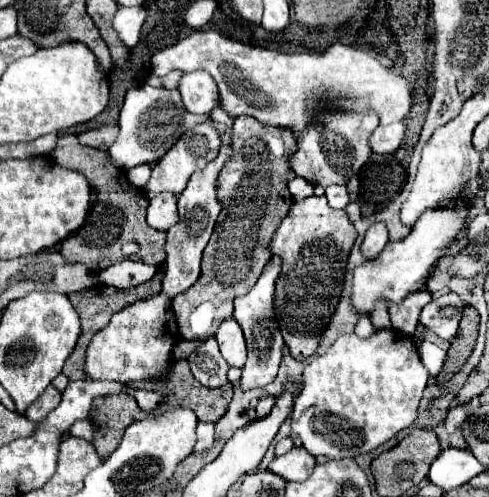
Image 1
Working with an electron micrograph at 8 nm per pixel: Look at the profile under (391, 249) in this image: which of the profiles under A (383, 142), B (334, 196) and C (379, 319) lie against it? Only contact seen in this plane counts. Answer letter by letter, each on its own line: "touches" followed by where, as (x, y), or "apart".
A: apart
B: apart
C: touches (378, 300)

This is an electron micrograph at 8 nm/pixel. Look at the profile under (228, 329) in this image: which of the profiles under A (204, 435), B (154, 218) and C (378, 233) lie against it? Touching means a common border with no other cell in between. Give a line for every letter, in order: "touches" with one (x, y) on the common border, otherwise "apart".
A: apart
B: apart
C: apart

